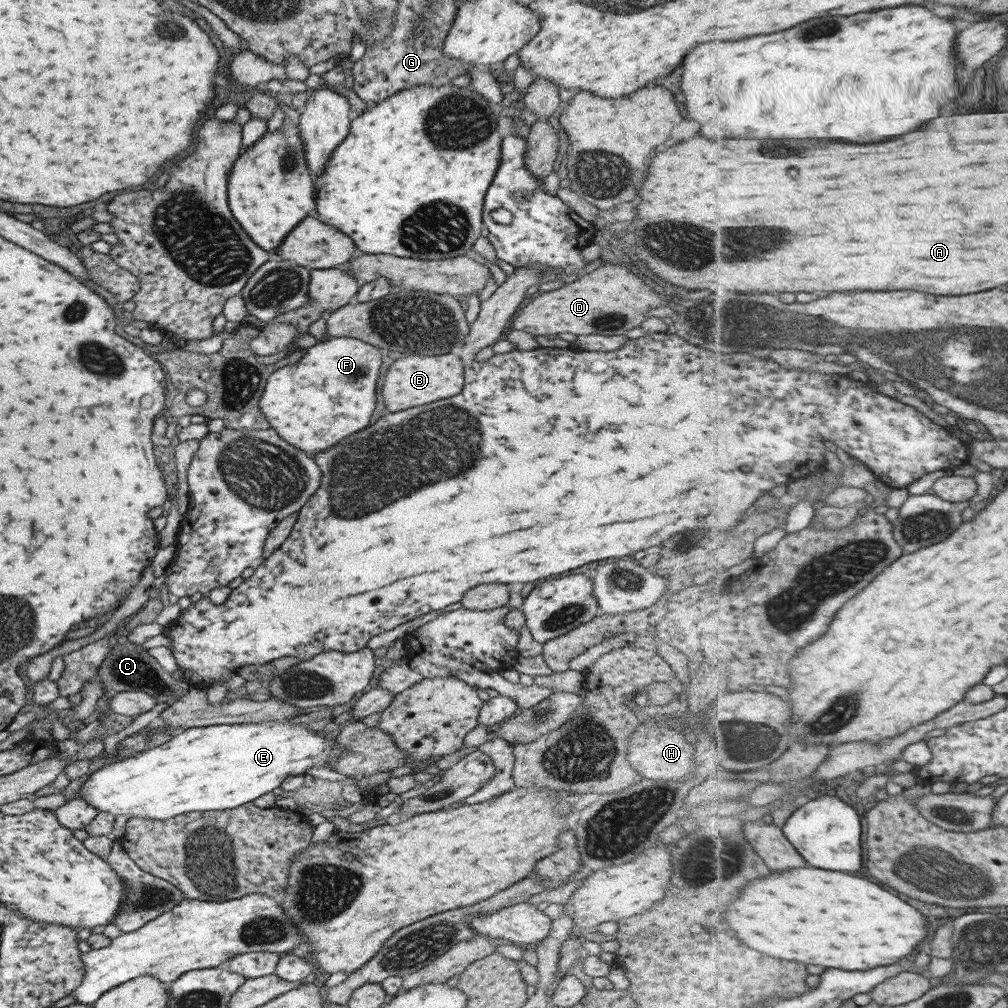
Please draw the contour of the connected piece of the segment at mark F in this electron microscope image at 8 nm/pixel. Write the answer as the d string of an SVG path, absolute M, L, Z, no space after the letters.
M348 337L319 340L299 362L284 365L267 377L259 412L279 438L314 456L369 424L379 366L381 352L376 346Z

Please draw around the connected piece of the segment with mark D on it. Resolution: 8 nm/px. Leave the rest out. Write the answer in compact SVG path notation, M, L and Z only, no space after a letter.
M619 266L595 268L571 283L564 283L557 290L535 294L533 297L511 318L510 329L544 337L561 333L575 337L587 334L624 335L649 318L649 310L663 306L670 299L663 292L653 292L647 288L641 278L635 276L635 272Z

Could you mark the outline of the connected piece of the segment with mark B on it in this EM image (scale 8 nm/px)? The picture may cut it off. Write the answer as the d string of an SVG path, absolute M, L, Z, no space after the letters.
M456 351L435 356L417 355L399 358L387 368L383 376L385 382L381 390L383 394L381 400L385 402L385 408L389 412L397 412L453 397L461 392L463 369L464 363Z

